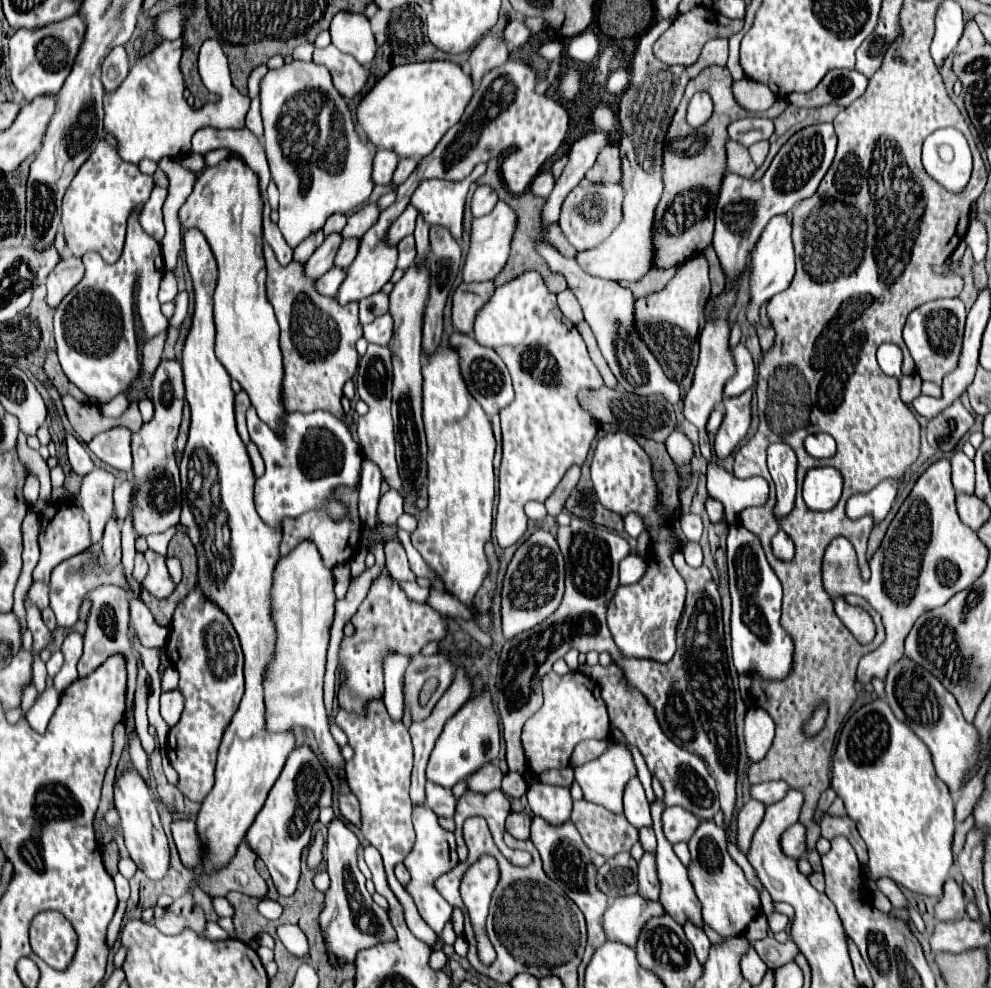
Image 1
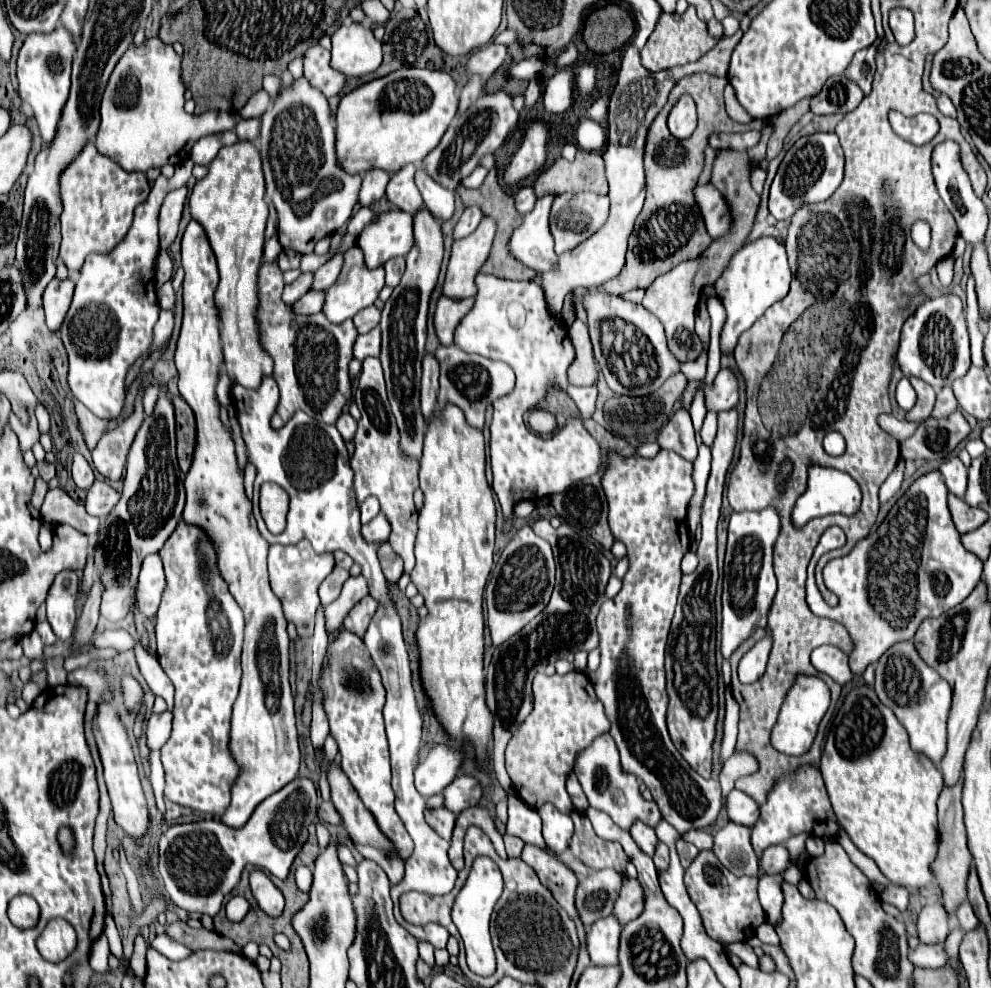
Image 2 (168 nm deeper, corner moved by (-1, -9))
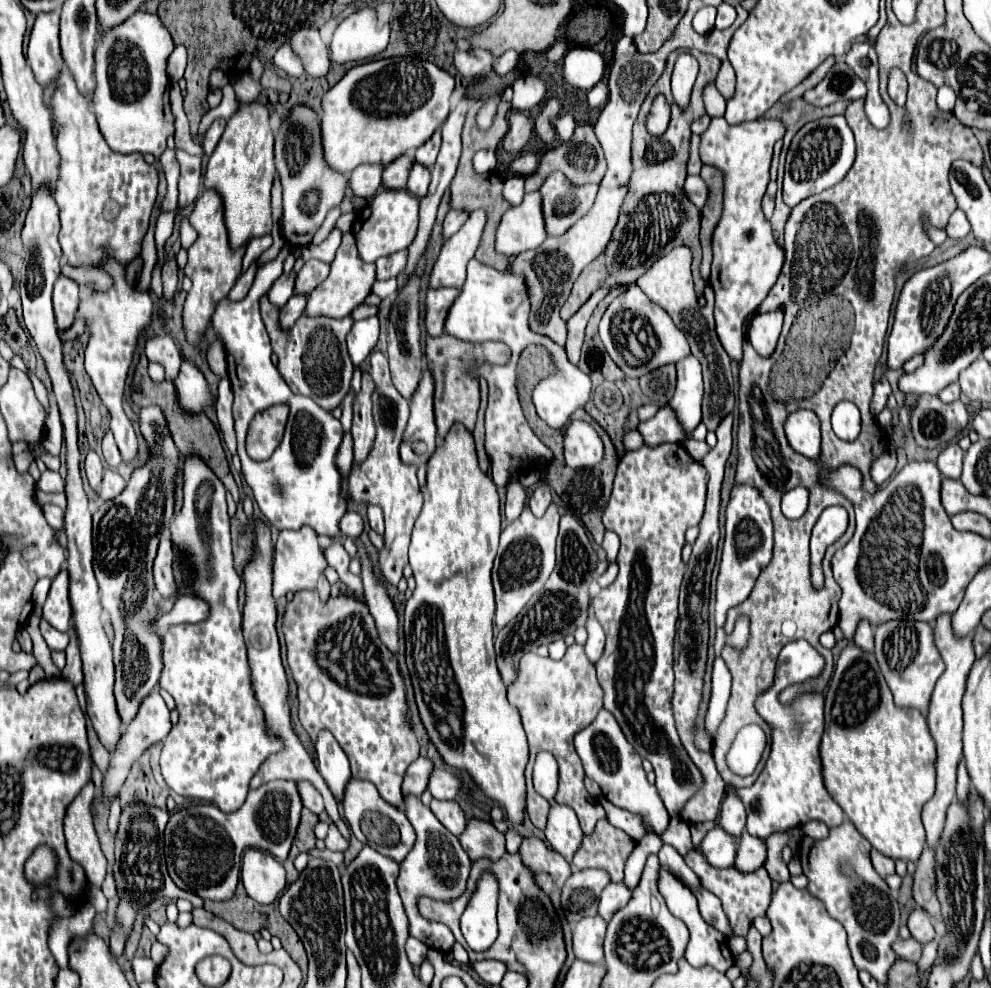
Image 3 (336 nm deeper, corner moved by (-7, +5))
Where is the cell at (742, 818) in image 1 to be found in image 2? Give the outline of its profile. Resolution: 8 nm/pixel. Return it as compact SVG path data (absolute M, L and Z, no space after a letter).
M728 822L714 834L712 852L734 876L760 876L758 858L750 846L750 828Z

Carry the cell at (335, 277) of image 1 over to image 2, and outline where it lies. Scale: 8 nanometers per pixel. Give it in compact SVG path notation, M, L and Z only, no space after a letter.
M308 292L298 302L292 304L292 310L298 316L318 314L322 310L322 300L324 300L324 292Z

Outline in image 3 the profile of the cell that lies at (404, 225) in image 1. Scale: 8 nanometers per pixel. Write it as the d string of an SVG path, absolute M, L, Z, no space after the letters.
M382 190L374 196L374 202L366 204L354 220L352 232L358 244L360 258L364 262L376 262L382 256L390 256L402 248L408 248L418 230L418 200L406 190Z

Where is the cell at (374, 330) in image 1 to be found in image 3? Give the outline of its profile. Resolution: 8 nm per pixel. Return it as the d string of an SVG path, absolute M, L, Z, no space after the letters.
M376 316L360 320L352 326L348 334L348 352L354 366L360 366L368 358L368 354L374 350L378 342L378 336L380 336L380 322Z

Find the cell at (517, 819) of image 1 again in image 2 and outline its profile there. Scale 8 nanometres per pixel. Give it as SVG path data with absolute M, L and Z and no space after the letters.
M504 836L504 844L506 844L506 854L508 858L518 858L522 848L524 848L524 842L516 836Z

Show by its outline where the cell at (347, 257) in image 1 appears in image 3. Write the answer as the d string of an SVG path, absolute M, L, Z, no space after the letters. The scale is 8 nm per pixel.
M308 260L304 268L298 272L296 292L298 294L312 292L312 288L316 288L316 284L320 284L328 276L328 272L330 272L330 264L320 262L320 260Z

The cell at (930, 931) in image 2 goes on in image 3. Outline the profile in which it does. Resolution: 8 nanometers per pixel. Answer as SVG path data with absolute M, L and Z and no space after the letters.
M916 908L916 910L910 914L910 918L908 918L908 928L910 928L912 936L914 936L916 940L920 940L922 944L934 940L934 936L936 936L932 916L930 916L924 908Z

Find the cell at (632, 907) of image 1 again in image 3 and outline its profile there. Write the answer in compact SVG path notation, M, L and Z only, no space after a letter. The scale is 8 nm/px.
M602 916L582 918L574 926L574 954L592 964L604 962L604 936L608 922Z

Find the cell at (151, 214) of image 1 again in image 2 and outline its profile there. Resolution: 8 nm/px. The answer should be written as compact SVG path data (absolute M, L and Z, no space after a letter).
M176 188L172 190L160 210L160 246L162 250L168 250L168 246L174 242L176 234L178 234L178 224L182 218L182 210L184 210L184 202L188 196L188 188Z

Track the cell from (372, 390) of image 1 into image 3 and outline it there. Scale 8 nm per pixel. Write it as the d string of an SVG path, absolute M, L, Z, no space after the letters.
M374 350L370 356L370 376L374 380L374 392L372 392L372 414L376 424L376 440L372 446L372 452L366 456L362 464L352 466L352 472L348 476L348 498L360 500L360 502L374 502L380 504L384 510L386 520L386 546L380 550L380 572L382 578L388 584L398 584L402 578L402 570L408 564L408 548L410 548L410 534L414 528L414 522L422 510L422 492L416 480L416 466L406 464L400 458L400 442L408 424L410 416L410 404L396 392L392 380L390 380L390 368L388 368L388 356L380 350Z

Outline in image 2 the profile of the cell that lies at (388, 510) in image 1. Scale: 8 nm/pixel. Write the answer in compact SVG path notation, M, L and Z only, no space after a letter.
M378 514L370 524L364 524L360 532L366 538L366 542L382 542L390 536L390 524L384 518L384 514Z

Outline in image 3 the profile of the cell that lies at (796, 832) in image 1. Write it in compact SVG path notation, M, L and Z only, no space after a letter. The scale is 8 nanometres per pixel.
M742 832L738 852L736 852L736 868L744 872L752 872L766 862L766 842L760 838L750 836L748 832Z

